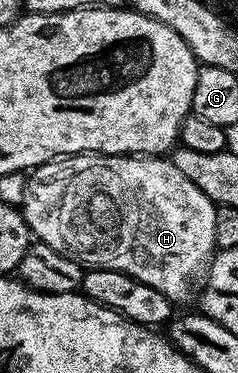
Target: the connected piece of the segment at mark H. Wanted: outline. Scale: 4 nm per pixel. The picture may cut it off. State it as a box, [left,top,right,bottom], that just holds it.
[22,154,217,306]

